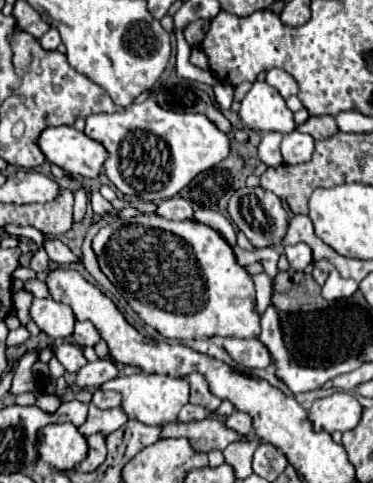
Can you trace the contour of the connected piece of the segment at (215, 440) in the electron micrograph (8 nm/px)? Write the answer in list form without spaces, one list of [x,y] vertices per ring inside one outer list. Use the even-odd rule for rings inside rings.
[[[203,419],[193,423],[165,423],[161,425],[161,437],[185,437],[191,441],[195,451],[209,453],[213,449],[225,449],[229,443],[241,439],[243,435],[227,429],[223,421]]]

